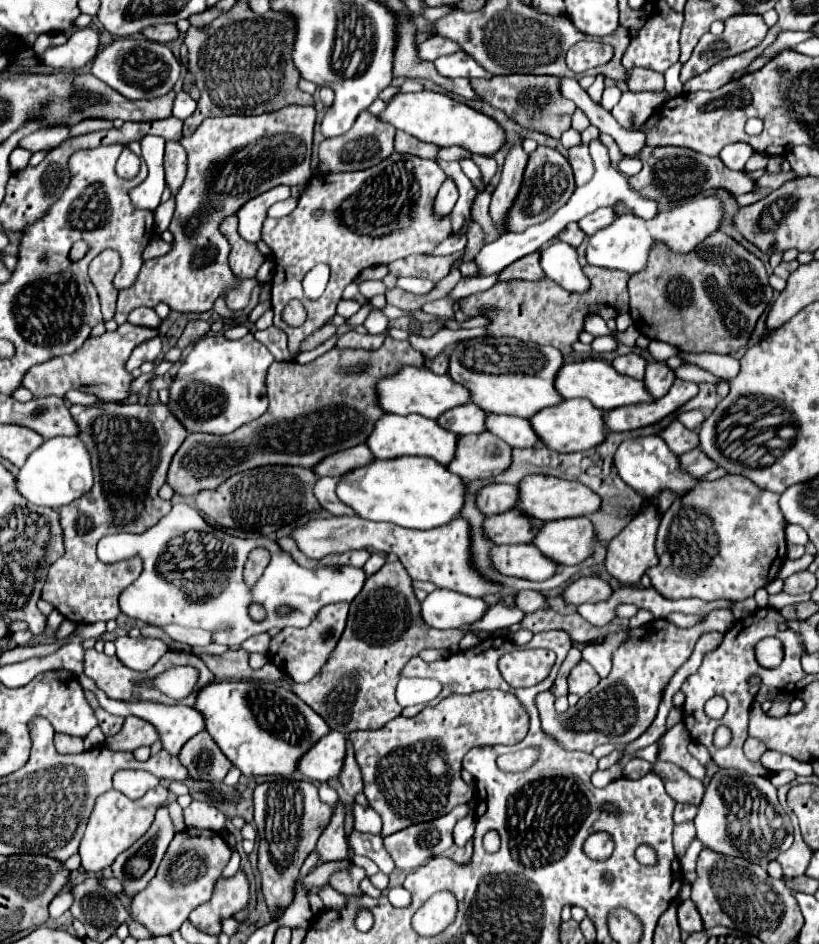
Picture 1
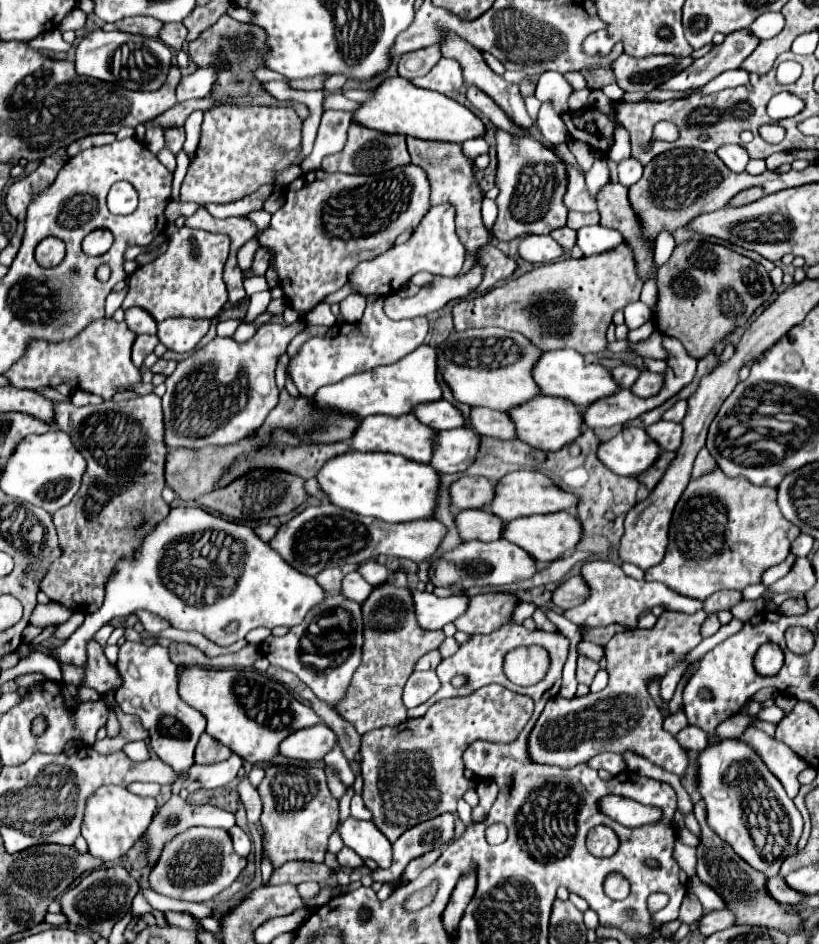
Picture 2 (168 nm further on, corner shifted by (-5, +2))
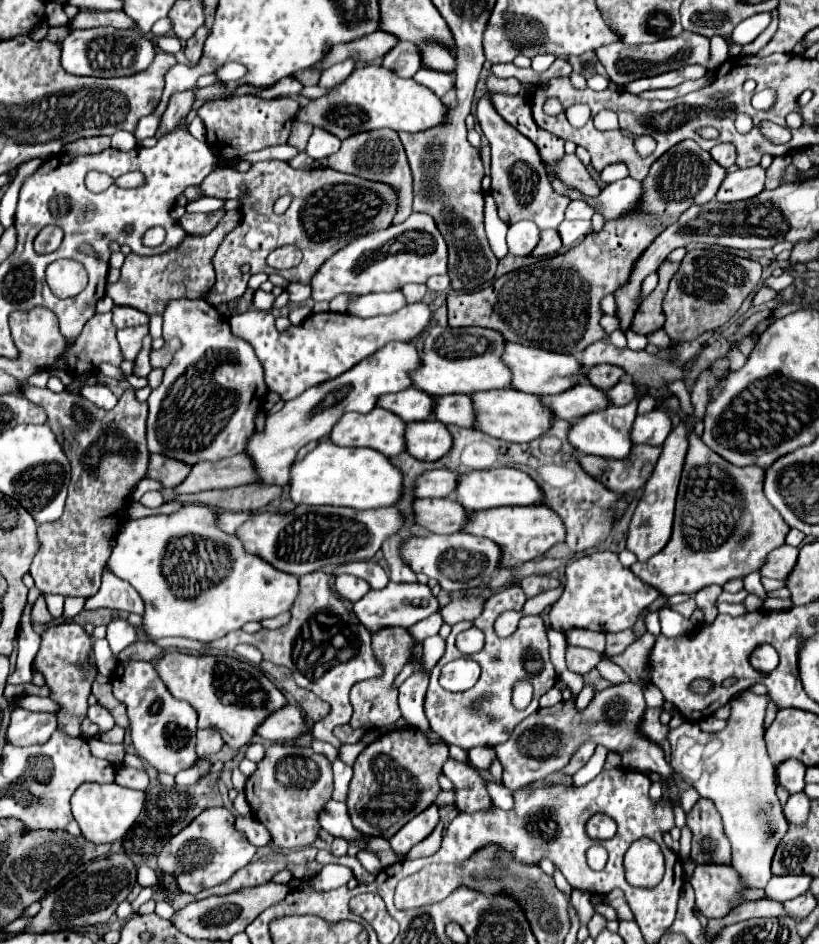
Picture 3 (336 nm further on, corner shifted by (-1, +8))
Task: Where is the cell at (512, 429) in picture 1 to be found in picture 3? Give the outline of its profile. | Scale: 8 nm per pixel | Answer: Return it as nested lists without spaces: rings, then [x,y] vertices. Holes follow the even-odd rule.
[[[432,395],[432,417],[444,425],[472,427],[472,403],[468,395]]]

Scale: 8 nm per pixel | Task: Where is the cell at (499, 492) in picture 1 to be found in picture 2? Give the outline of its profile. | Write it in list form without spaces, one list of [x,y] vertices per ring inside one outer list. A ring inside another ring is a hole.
[[[464,475],[450,487],[452,511],[464,509],[488,509],[496,495],[496,485],[486,477]]]

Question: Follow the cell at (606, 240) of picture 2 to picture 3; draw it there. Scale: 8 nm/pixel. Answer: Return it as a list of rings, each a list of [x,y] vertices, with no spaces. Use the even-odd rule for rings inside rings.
[[[562,221],[558,227],[564,247],[576,245],[590,233],[590,221]]]

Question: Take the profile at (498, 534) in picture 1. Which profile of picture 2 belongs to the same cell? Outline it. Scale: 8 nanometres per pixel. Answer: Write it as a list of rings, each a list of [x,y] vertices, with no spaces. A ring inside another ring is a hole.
[[[466,509],[456,515],[458,533],[464,541],[496,541],[504,533],[504,521],[486,509]]]

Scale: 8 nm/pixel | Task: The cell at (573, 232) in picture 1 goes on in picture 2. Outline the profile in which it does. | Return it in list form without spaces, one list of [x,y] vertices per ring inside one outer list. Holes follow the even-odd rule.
[[[560,227],[560,229],[554,229],[550,233],[566,251],[570,251],[574,245],[576,245],[576,231],[570,229],[570,227]]]

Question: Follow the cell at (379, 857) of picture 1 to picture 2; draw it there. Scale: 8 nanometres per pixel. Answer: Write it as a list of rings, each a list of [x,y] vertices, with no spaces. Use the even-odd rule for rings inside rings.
[[[348,817],[340,827],[340,837],[346,847],[354,849],[360,857],[374,859],[382,869],[388,869],[392,863],[390,841],[380,833],[372,821],[356,821]]]

